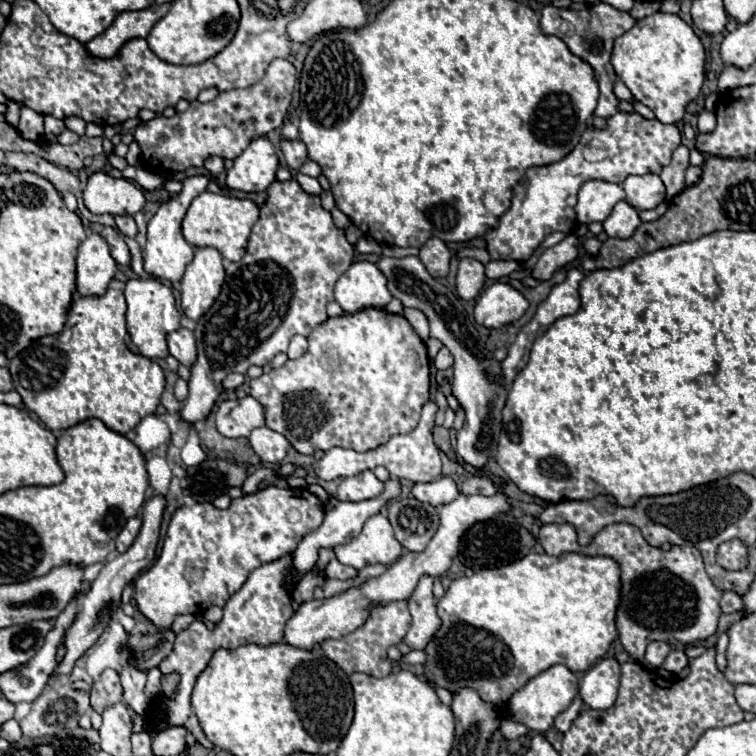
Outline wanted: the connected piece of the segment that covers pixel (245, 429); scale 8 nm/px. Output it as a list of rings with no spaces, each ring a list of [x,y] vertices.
[[[252,396],[242,400],[224,400],[216,412],[216,428],[222,436],[250,436],[254,428],[264,426],[264,408]]]

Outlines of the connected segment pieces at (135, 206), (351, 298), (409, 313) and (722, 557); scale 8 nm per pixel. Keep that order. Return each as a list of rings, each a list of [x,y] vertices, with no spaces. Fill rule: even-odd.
[[[96,172],[88,178],[84,188],[84,204],[94,214],[130,214],[134,216],[146,204],[144,192],[126,178],[110,178]]]
[[[354,262],[336,282],[334,296],[344,312],[386,308],[392,300],[384,274],[372,262]]]
[[[406,308],[404,310],[404,318],[410,322],[410,326],[414,328],[414,332],[422,338],[422,340],[428,340],[428,320],[426,316],[416,310],[416,308]]]
[[[728,540],[716,550],[716,562],[726,570],[738,570],[748,564],[748,548],[742,540]]]

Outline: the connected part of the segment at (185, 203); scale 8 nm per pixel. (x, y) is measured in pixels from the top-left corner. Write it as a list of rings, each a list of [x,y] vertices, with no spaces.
[[[226,172],[216,174],[216,176],[190,176],[190,178],[182,180],[182,192],[176,194],[168,204],[162,204],[160,210],[148,222],[148,244],[144,248],[144,270],[148,274],[152,274],[154,278],[168,280],[172,284],[182,280],[188,262],[194,258],[194,248],[184,240],[182,230],[180,230],[180,224],[182,224],[182,218],[184,218],[190,202],[208,188],[210,180],[216,180],[216,182],[224,185]]]

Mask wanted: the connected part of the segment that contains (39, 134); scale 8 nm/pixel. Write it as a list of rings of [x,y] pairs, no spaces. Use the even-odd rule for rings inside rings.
[[[20,106],[18,130],[28,140],[42,140],[44,138],[44,114],[38,114],[26,106]]]

